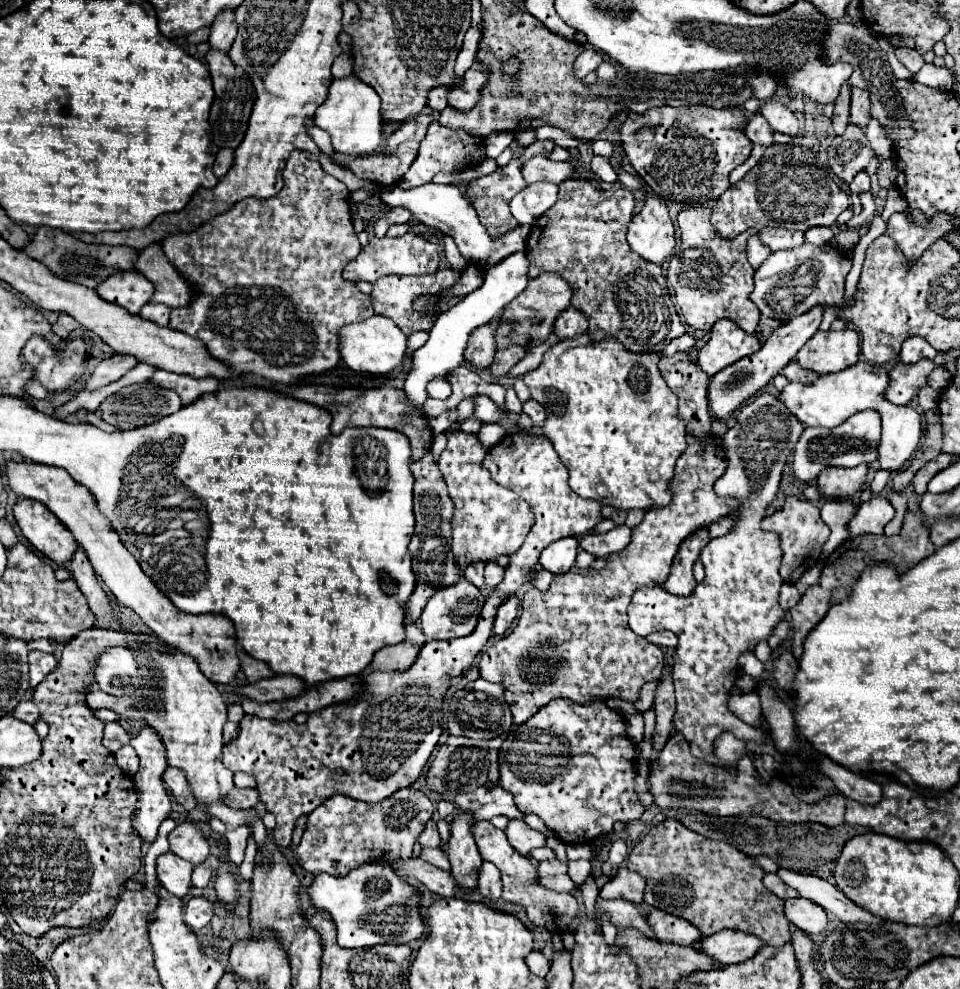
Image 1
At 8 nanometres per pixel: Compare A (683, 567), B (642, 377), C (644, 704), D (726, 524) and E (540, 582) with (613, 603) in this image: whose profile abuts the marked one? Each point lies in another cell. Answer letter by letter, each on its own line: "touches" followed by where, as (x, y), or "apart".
A: touches (673, 560)
B: touches (672, 479)
C: touches (641, 688)
D: touches (718, 519)
E: touches (546, 589)

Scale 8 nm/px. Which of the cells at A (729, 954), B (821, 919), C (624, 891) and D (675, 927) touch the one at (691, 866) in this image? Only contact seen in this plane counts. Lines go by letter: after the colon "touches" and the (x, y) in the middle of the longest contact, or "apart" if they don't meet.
A: touches (739, 931)
B: touches (785, 914)
C: touches (639, 875)
D: touches (680, 917)

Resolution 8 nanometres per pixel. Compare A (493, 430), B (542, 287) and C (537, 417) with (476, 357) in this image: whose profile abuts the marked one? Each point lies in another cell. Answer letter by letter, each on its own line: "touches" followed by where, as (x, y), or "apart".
A: apart
B: touches (495, 333)
C: apart

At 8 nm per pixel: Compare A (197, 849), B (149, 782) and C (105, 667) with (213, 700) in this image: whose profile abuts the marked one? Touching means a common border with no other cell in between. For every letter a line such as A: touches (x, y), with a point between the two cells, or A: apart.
A: touches (193, 821)
B: touches (161, 741)
C: touches (138, 667)

